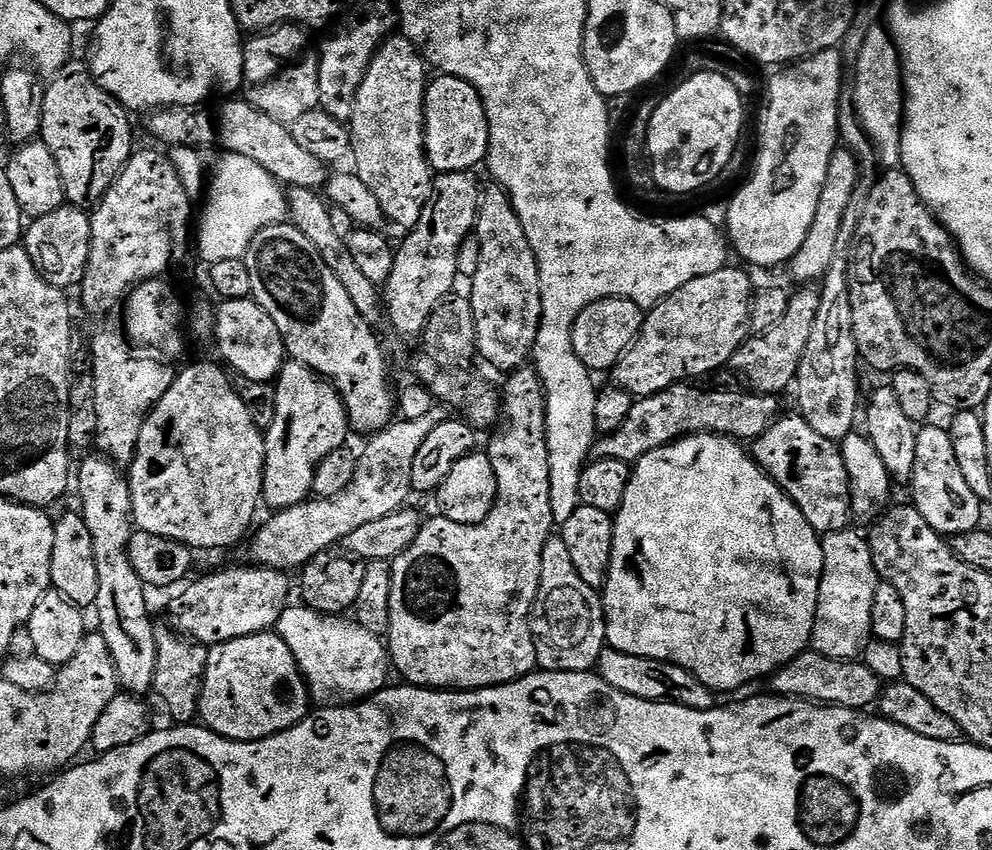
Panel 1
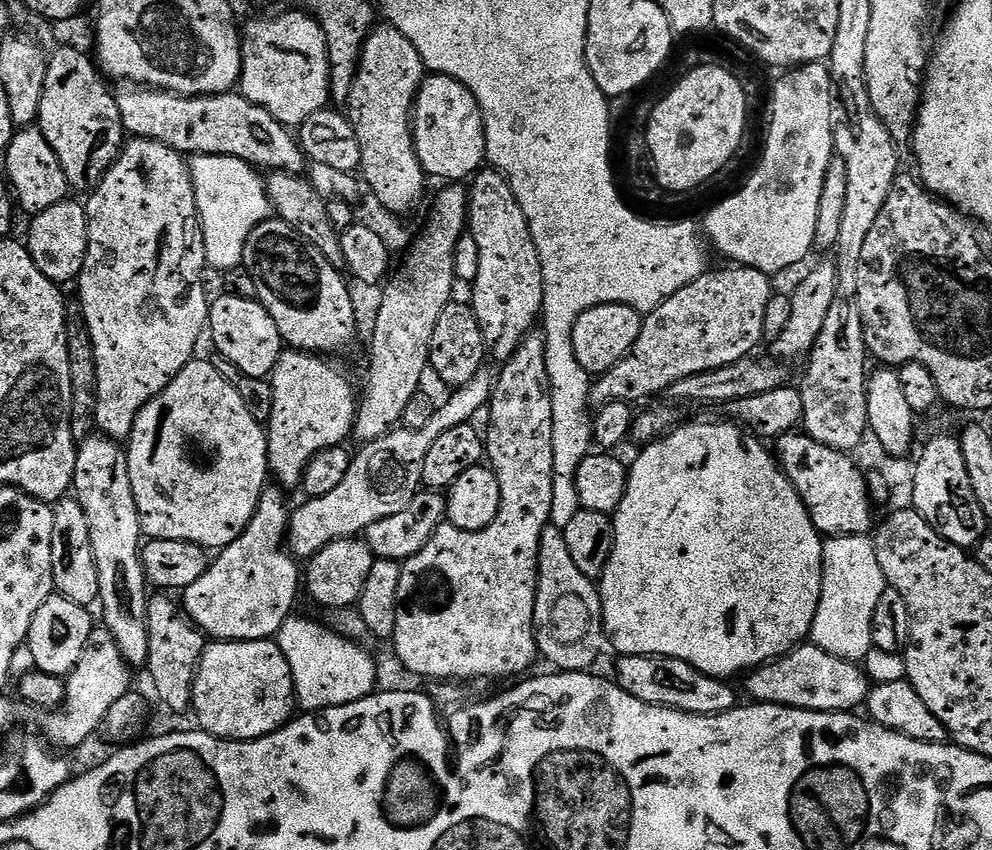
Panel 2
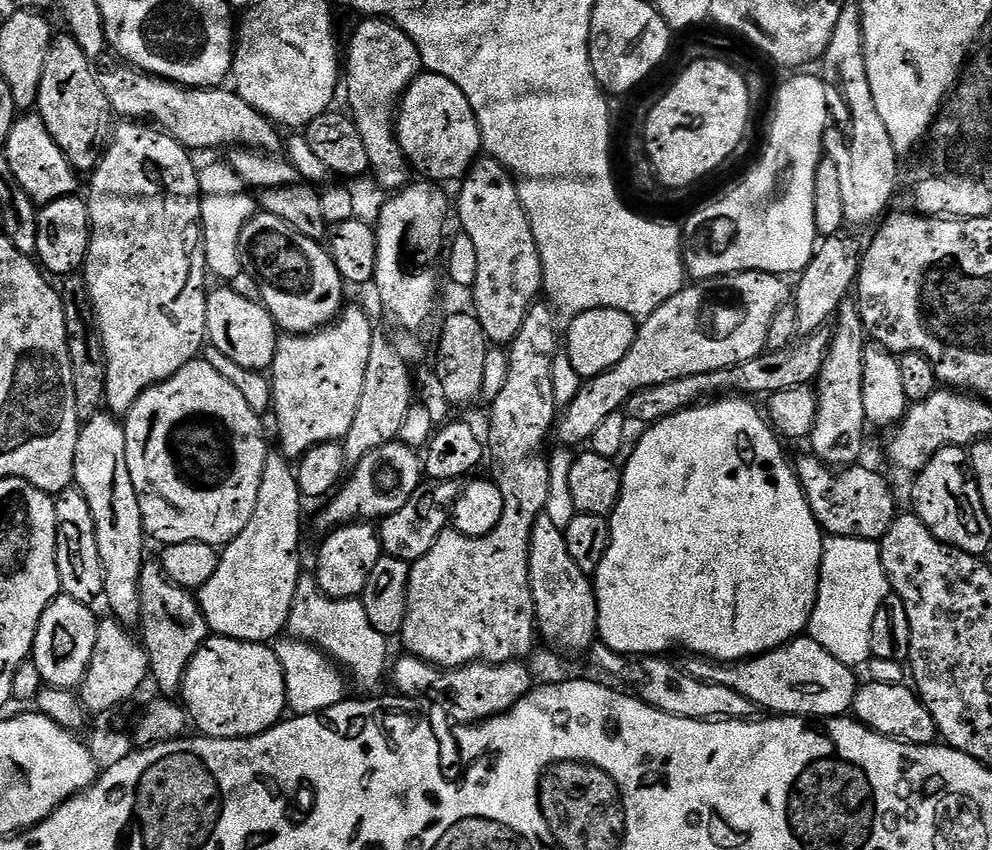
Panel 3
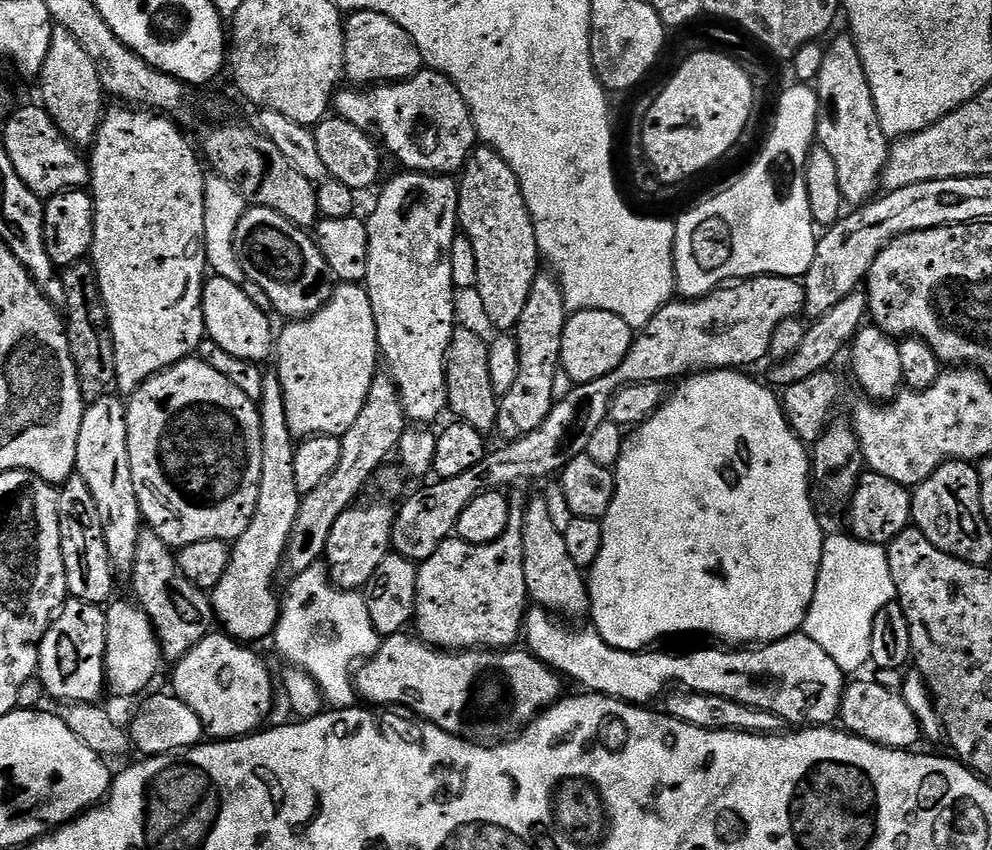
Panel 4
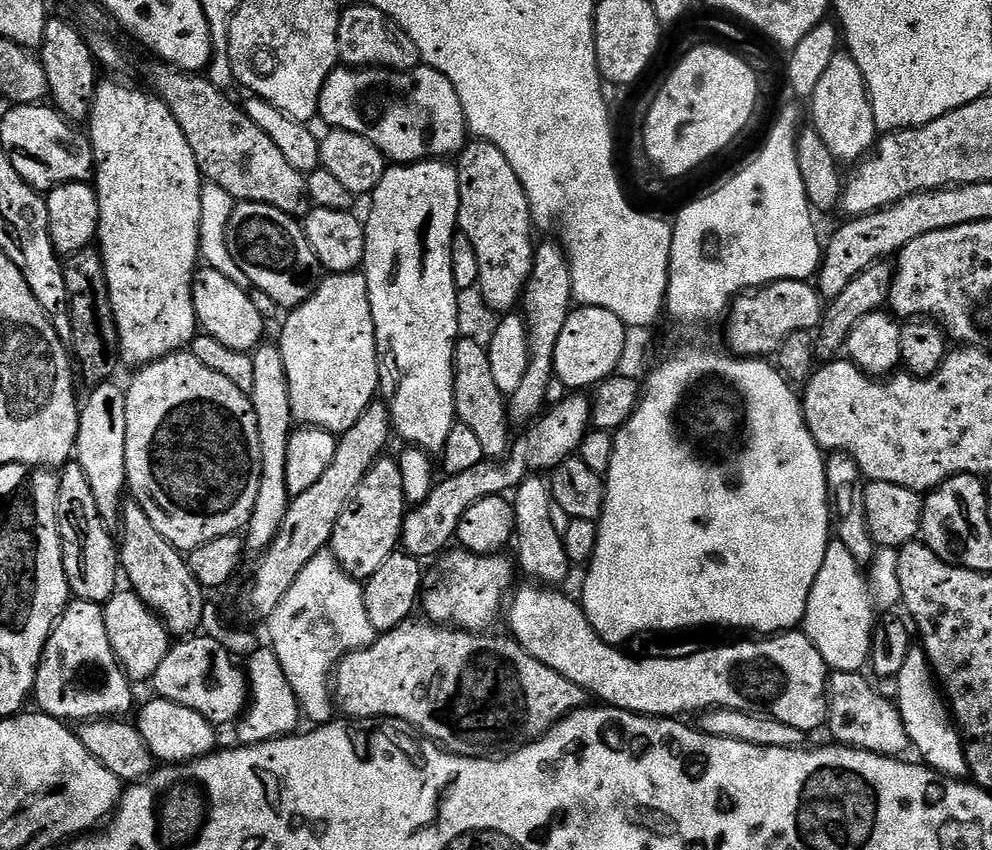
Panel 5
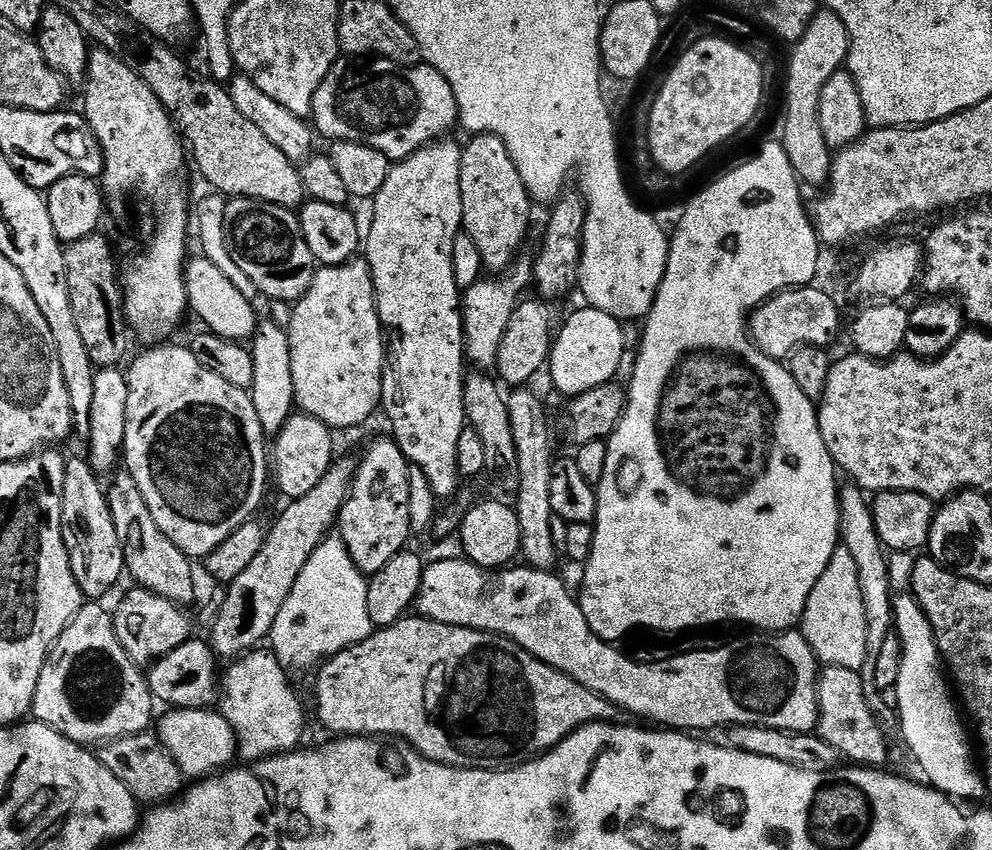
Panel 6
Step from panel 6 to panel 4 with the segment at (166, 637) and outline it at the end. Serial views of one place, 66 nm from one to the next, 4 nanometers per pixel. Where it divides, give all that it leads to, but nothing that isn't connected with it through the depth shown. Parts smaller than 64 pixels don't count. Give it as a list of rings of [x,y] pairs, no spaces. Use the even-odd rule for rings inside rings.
[[[113,599],[106,608],[108,633],[104,674],[107,687],[116,696],[136,696],[144,691],[147,693],[147,688],[155,682],[156,675],[160,672],[160,664],[162,665],[160,639],[156,637],[150,618],[139,604],[128,600]]]

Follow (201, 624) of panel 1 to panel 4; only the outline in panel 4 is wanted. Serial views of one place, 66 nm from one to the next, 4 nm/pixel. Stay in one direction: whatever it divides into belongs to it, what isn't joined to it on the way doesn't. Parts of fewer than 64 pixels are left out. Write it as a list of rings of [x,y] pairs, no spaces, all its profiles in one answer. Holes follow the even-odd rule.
[[[275,374],[265,375],[262,382],[262,398],[258,401],[258,407],[260,409],[260,425],[262,426],[262,478],[258,482],[258,506],[254,510],[254,518],[250,522],[250,526],[246,526],[246,530],[241,534],[238,539],[231,545],[232,557],[230,562],[226,566],[226,574],[222,574],[222,582],[218,582],[218,586],[211,589],[210,599],[212,601],[212,611],[215,619],[218,621],[219,627],[223,629],[227,635],[231,636],[233,640],[239,640],[241,642],[252,642],[248,640],[264,640],[273,635],[276,630],[276,623],[280,617],[280,606],[282,603],[281,597],[276,596],[276,571],[281,571],[284,555],[288,549],[288,543],[290,542],[290,530],[294,530],[294,518],[298,518],[298,510],[300,509],[300,501],[302,499],[298,485],[296,484],[294,475],[294,458],[296,457],[296,450],[298,447],[297,441],[290,434],[290,428],[286,426],[286,402],[284,401],[284,395],[282,394],[282,382],[279,376]]]

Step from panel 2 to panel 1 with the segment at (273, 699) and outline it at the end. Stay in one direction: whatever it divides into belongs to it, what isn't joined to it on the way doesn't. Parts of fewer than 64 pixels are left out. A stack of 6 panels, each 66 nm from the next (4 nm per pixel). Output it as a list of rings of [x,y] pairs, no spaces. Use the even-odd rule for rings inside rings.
[[[269,630],[234,638],[208,648],[208,665],[200,695],[203,727],[228,740],[265,740],[290,730],[310,715],[310,693],[290,646]]]

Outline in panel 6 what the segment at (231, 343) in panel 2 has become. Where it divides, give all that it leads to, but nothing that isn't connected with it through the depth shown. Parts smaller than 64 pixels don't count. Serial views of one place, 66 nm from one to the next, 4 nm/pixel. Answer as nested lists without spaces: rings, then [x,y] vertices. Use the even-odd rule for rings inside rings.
[[[200,254],[198,258],[189,259],[184,270],[184,281],[186,282],[186,294],[188,295],[188,306],[191,315],[201,320],[203,327],[216,336],[227,340],[238,340],[241,342],[251,341],[256,334],[258,315],[256,316],[256,304],[246,298],[214,262],[210,262],[207,256]]]

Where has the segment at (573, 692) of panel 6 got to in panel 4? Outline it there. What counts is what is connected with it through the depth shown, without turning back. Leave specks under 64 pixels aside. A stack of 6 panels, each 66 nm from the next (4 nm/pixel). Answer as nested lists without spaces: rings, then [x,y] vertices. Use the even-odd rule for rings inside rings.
[[[401,634],[399,636],[389,636],[381,643],[379,650],[374,653],[371,658],[363,661],[359,665],[358,671],[354,676],[354,683],[359,699],[367,702],[372,706],[395,706],[400,710],[407,710],[409,713],[415,714],[421,720],[428,720],[431,724],[436,724],[443,732],[448,732],[452,736],[459,736],[462,740],[470,740],[474,744],[483,744],[491,746],[499,744],[503,741],[510,740],[514,736],[519,736],[545,708],[552,707],[557,700],[561,699],[560,692],[561,677],[553,672],[551,668],[546,667],[540,660],[536,659],[531,652],[527,650],[441,650],[432,647],[430,644],[424,643],[423,640],[412,634]]]

